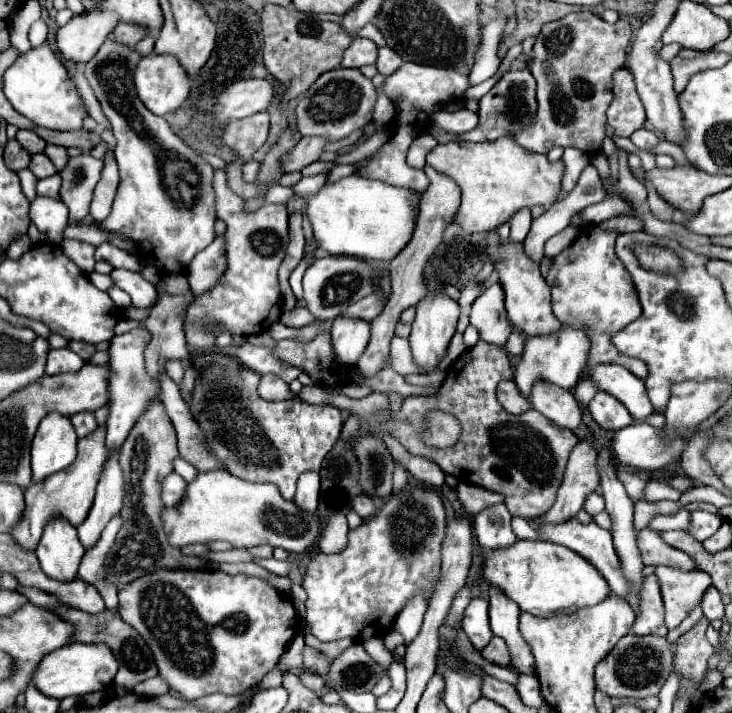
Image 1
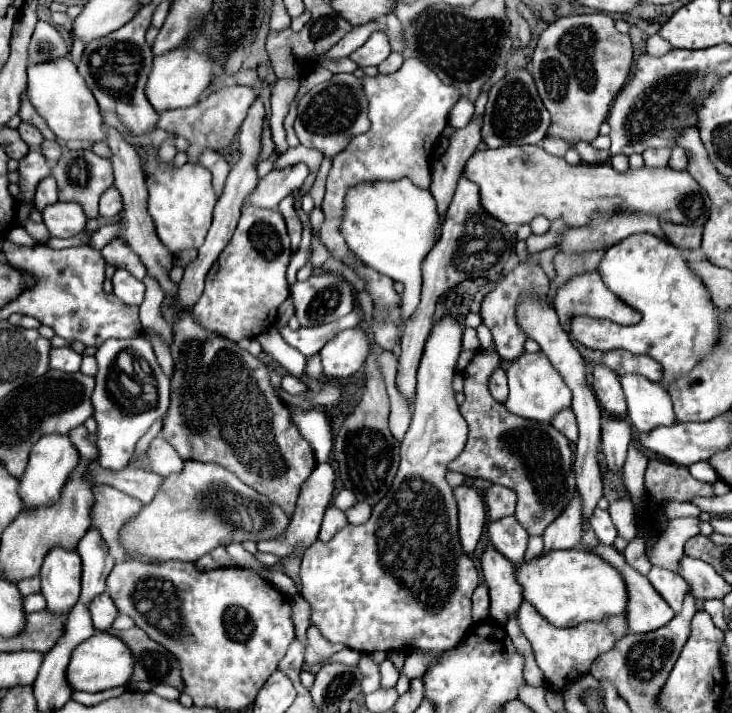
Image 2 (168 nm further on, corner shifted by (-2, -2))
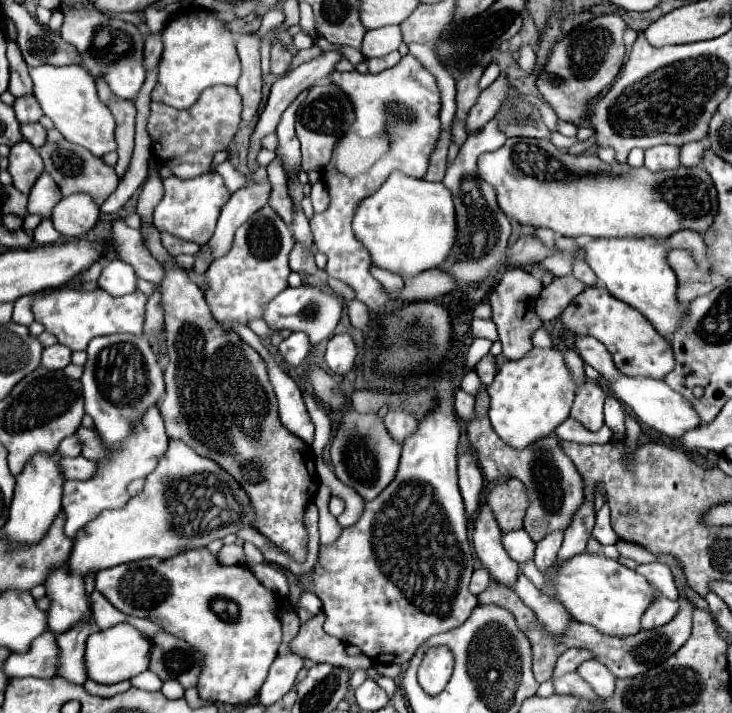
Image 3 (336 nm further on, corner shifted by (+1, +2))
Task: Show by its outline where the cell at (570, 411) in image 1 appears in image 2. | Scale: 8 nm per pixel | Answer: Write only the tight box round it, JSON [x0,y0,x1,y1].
[551,408,577,442]

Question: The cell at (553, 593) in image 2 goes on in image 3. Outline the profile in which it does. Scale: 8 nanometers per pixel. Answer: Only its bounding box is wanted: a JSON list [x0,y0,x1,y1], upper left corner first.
[552,554,660,636]

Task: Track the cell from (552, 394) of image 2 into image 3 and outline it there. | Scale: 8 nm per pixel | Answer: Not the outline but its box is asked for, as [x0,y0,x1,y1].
[486,348,574,450]

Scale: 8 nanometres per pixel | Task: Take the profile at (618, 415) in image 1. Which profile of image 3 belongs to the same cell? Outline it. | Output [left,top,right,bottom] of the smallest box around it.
[574,336,618,384]

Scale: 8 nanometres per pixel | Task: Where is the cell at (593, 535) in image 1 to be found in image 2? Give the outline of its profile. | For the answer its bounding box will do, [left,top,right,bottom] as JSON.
[593,544,675,634]

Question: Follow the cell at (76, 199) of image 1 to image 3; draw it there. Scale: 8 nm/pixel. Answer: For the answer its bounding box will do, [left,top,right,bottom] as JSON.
[38,140,120,206]

